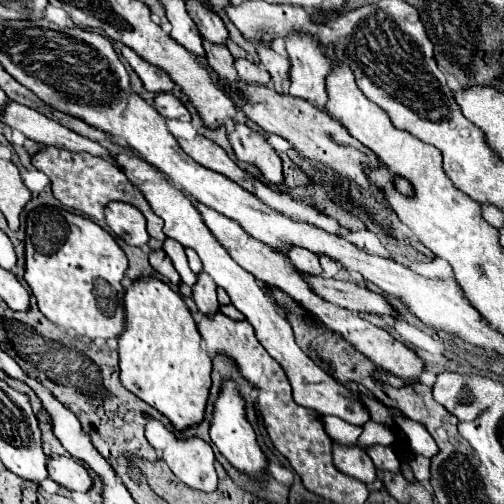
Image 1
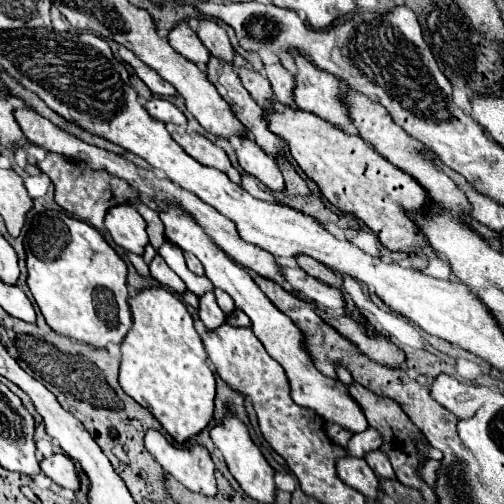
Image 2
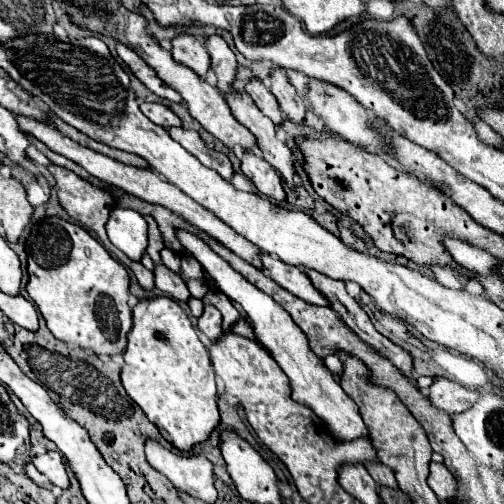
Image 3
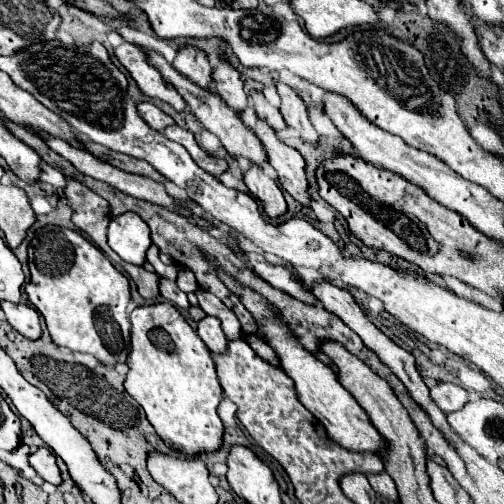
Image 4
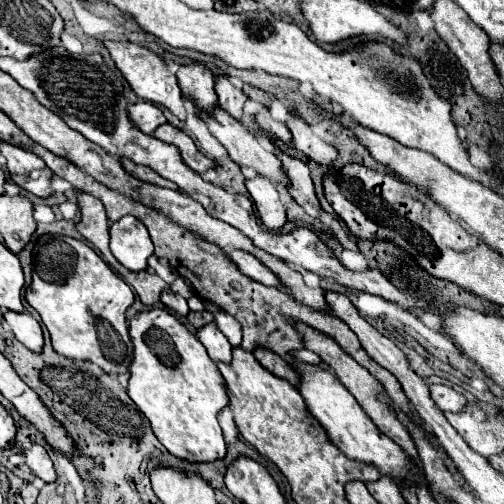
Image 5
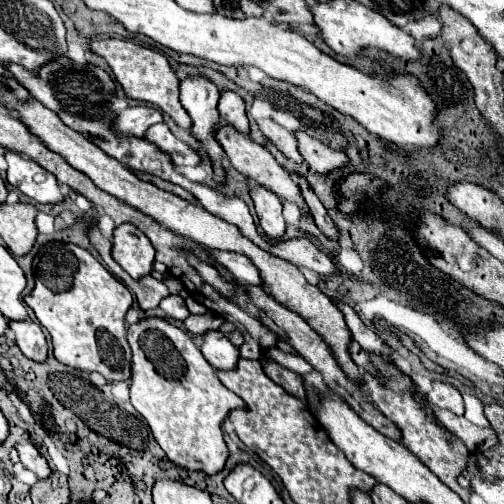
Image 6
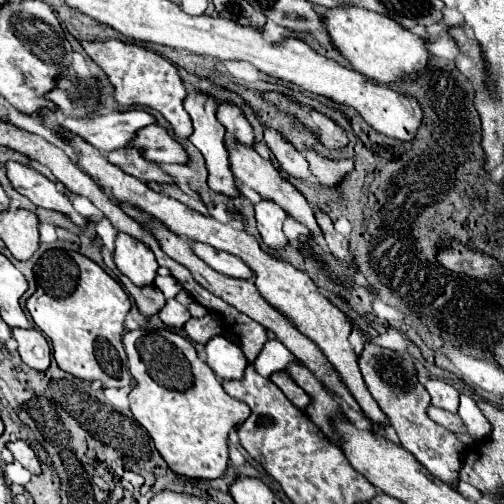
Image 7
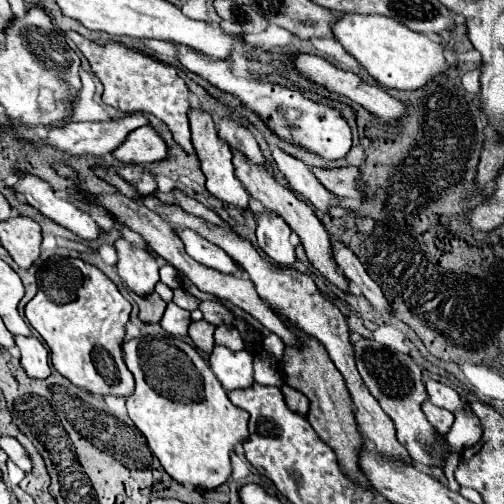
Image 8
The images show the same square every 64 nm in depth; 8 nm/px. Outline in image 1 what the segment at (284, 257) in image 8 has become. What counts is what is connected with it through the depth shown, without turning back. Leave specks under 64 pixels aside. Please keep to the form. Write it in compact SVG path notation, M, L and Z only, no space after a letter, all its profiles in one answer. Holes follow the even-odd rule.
M242 120L236 122L234 130L228 134L228 140L234 148L234 154L240 162L246 162L258 170L258 174L272 186L284 182L282 176L282 162L272 150L272 146L262 138L256 136Z

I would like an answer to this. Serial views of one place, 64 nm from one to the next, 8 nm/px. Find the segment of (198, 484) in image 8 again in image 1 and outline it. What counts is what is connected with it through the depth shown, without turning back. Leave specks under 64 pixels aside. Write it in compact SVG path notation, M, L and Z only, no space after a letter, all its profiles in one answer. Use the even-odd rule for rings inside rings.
M140 278L126 290L124 310L126 330L118 338L122 386L164 414L174 432L198 426L204 420L212 388L212 360L202 348L186 302L168 284L156 278Z

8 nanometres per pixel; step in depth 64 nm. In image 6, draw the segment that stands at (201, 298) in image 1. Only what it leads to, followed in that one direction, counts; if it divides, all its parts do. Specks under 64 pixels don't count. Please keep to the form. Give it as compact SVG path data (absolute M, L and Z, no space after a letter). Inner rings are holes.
M210 330L202 336L202 354L216 370L236 370L240 360L240 350L222 334L216 330Z

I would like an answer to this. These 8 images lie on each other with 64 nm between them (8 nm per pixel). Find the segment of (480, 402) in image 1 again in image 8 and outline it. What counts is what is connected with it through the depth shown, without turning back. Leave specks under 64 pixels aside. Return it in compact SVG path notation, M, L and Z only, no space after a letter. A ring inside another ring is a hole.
M428 380L426 382L426 390L428 390L428 396L430 396L430 402L434 406L440 406L440 408L446 408L450 412L460 412L460 410L466 410L462 398L458 396L458 392L442 382L436 382L436 380Z

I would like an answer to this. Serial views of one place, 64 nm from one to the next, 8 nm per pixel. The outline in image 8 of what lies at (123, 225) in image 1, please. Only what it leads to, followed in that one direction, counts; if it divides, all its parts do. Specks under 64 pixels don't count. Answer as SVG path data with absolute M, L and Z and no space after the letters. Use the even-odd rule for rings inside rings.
M120 238L116 242L116 250L118 250L118 276L122 278L122 282L138 296L146 298L154 292L156 284L158 284L158 262L154 256L146 254L140 248L134 248L128 240Z

